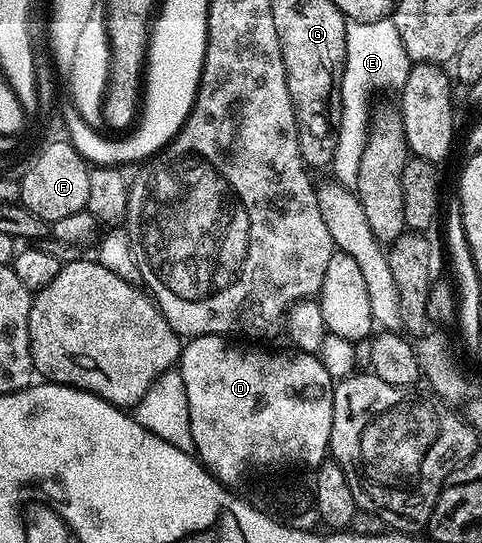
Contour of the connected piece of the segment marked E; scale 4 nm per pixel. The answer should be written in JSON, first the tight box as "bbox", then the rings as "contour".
{"bbox":[331,21,411,187],"contour":[[[350,21],[345,27],[345,70],[341,72],[341,125],[337,128],[337,150],[333,156],[331,173],[334,173],[336,184],[353,187],[359,179],[359,165],[363,163],[363,153],[369,143],[371,134],[371,117],[369,119],[369,104],[373,101],[373,93],[380,89],[400,91],[407,83],[407,75],[411,62],[403,43],[399,39],[399,31],[394,23],[370,24],[369,22]]]}

